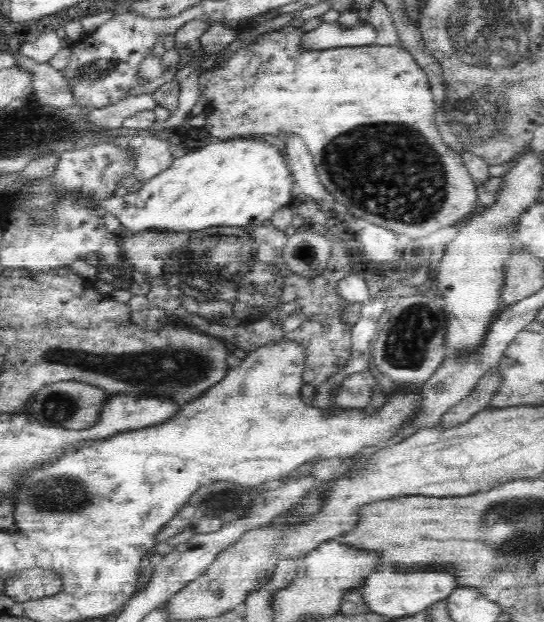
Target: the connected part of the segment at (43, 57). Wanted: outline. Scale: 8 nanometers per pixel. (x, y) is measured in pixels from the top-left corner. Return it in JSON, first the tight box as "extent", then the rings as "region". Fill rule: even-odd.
{"extent":[17,29,63,63],"region":[[[45,29],[35,37],[25,37],[17,52],[35,63],[49,63],[63,47],[61,37],[53,29]]]}

